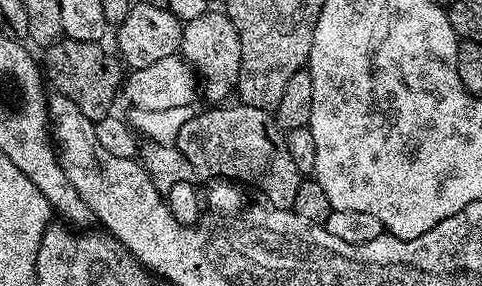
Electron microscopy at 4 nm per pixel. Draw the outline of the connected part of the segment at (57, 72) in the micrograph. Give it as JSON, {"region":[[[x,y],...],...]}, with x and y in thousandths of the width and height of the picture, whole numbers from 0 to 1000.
{"region":[[[127,140],[114,147],[110,161],[98,164],[89,178],[91,217],[87,203],[87,245],[106,311],[114,325],[137,336],[137,350],[149,353],[154,378],[162,378],[162,392],[170,392],[170,406],[178,406],[195,430],[234,395],[237,374],[232,367],[239,364],[241,343],[245,357],[245,332],[251,325],[253,290],[261,269],[259,248],[253,241],[251,206],[239,185],[232,185],[234,192],[222,189],[220,178],[207,171],[216,168],[185,168],[172,147]]]}

